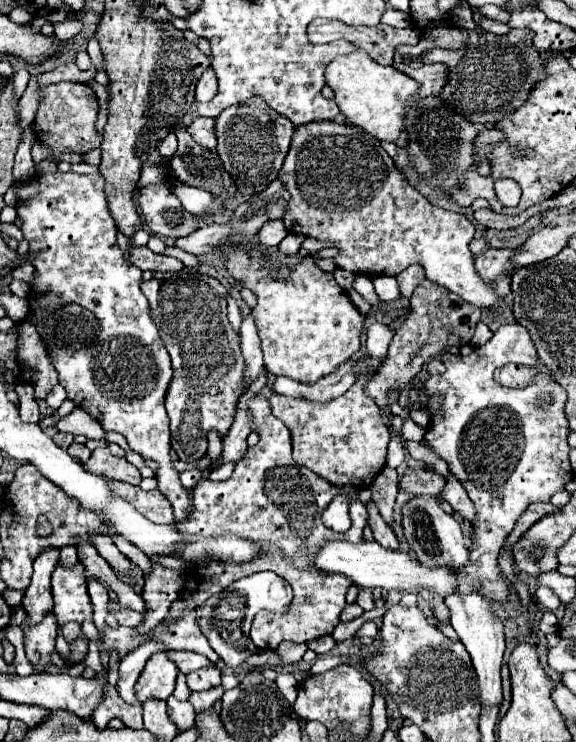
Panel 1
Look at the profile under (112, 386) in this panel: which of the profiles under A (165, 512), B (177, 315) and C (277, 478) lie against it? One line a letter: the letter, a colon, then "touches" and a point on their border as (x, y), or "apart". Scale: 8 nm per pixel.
A: touches (169, 502)
B: touches (169, 356)
C: touches (191, 511)

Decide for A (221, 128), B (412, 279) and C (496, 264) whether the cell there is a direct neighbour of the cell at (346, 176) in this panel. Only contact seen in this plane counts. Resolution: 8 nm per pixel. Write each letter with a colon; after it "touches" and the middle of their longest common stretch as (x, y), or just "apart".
A: touches (287, 152)
B: touches (409, 266)
C: touches (480, 274)

